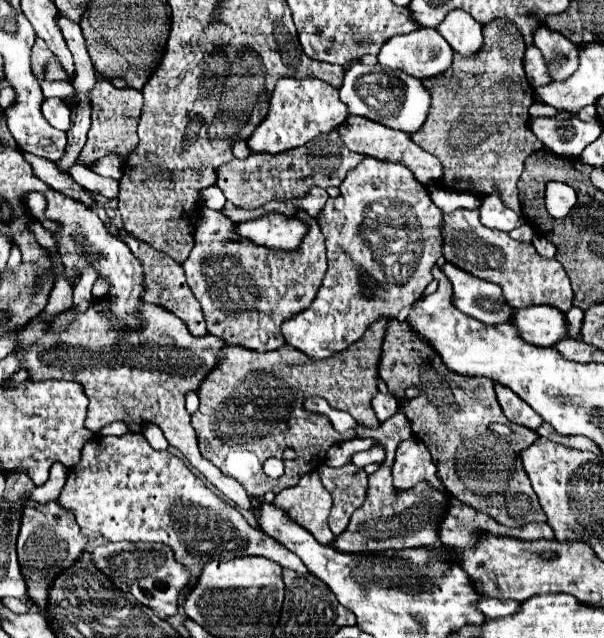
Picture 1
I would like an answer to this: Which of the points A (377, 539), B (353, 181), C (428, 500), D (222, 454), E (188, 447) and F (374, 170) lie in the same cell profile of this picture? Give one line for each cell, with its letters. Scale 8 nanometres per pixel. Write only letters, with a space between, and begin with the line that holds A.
A C
B F
D
E

